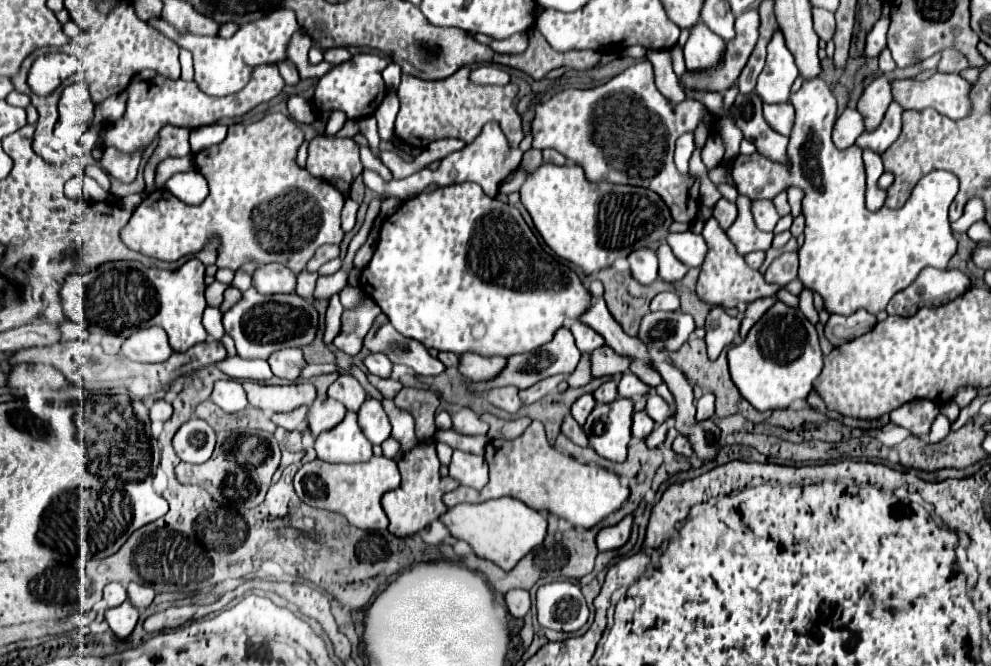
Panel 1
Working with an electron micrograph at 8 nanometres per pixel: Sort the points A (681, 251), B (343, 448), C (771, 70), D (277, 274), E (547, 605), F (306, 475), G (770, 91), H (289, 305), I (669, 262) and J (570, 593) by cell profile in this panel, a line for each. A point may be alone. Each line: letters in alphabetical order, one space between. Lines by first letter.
A
B
C G
D
E J
F
H
I

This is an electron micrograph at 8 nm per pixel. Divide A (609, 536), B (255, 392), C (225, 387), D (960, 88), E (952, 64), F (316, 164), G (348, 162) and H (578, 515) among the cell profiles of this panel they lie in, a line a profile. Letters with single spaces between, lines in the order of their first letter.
A
B
C
D
E
F G
H

